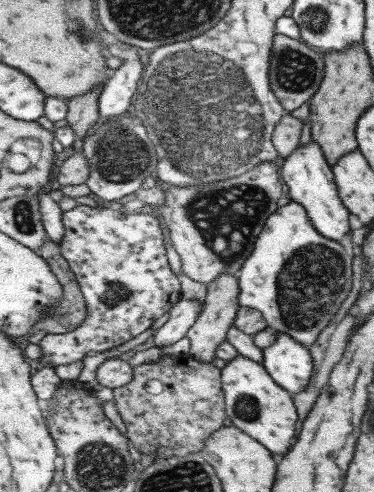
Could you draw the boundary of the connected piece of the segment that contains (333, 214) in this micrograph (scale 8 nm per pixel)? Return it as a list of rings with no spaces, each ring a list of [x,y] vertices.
[[[309,140],[305,146],[297,146],[295,149],[279,167],[279,173],[287,187],[287,194],[293,202],[303,206],[307,220],[321,236],[339,242],[350,230],[349,212],[341,204],[330,166],[323,159],[321,148],[313,140]]]

